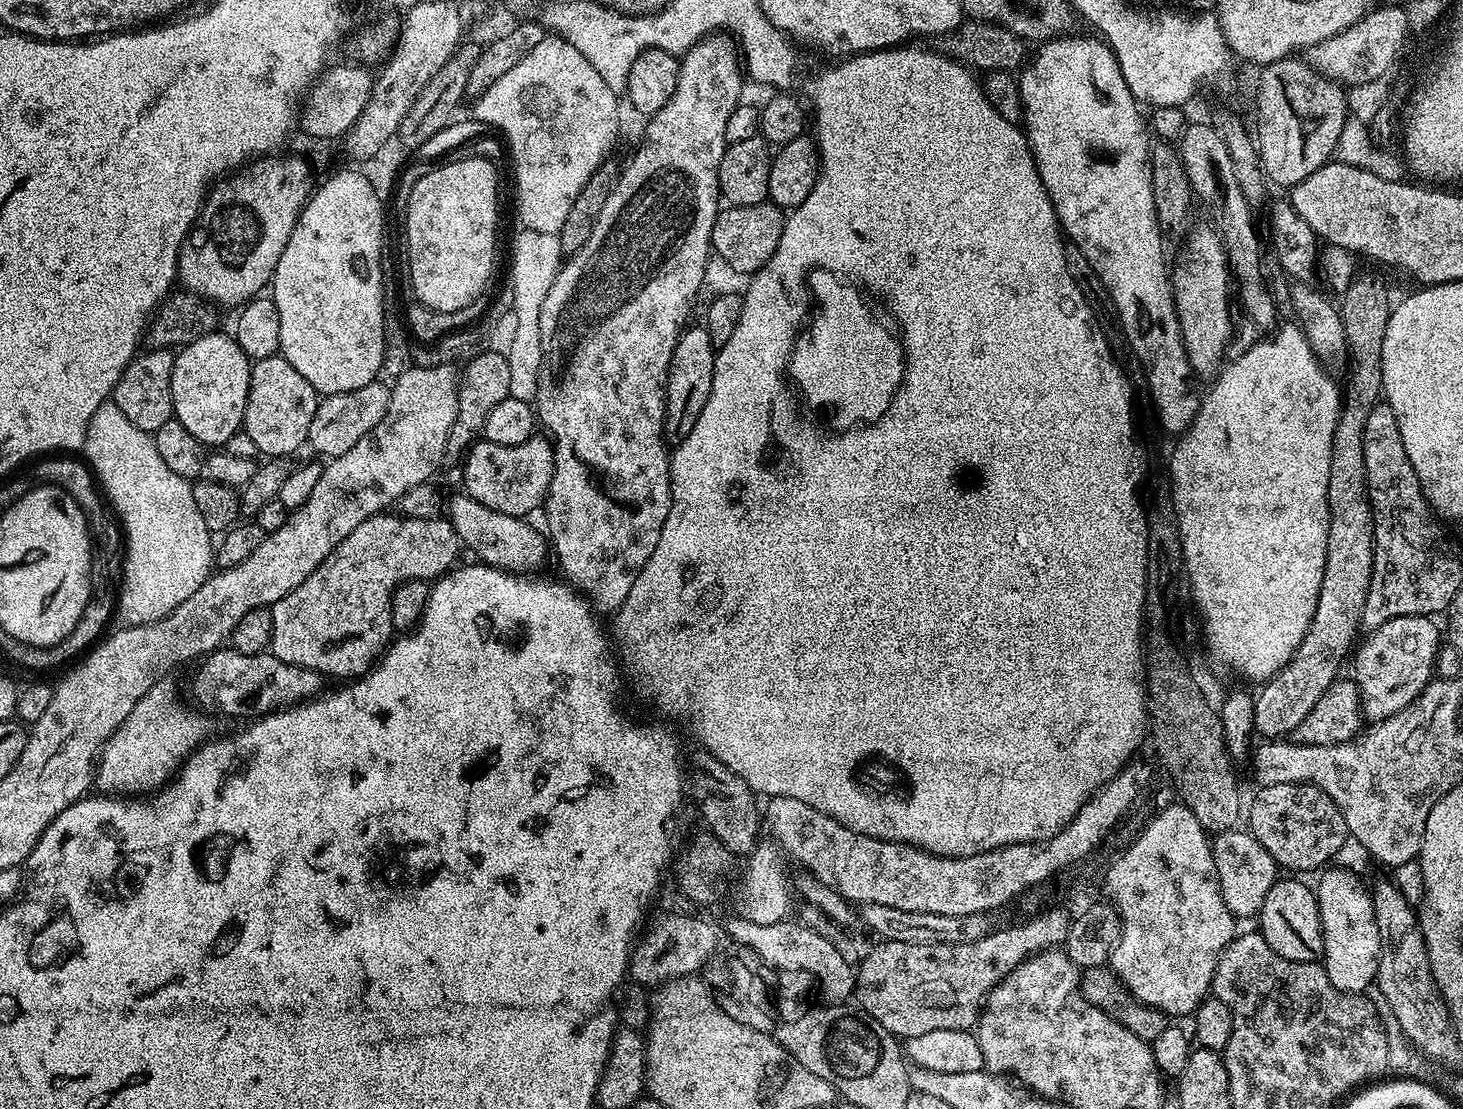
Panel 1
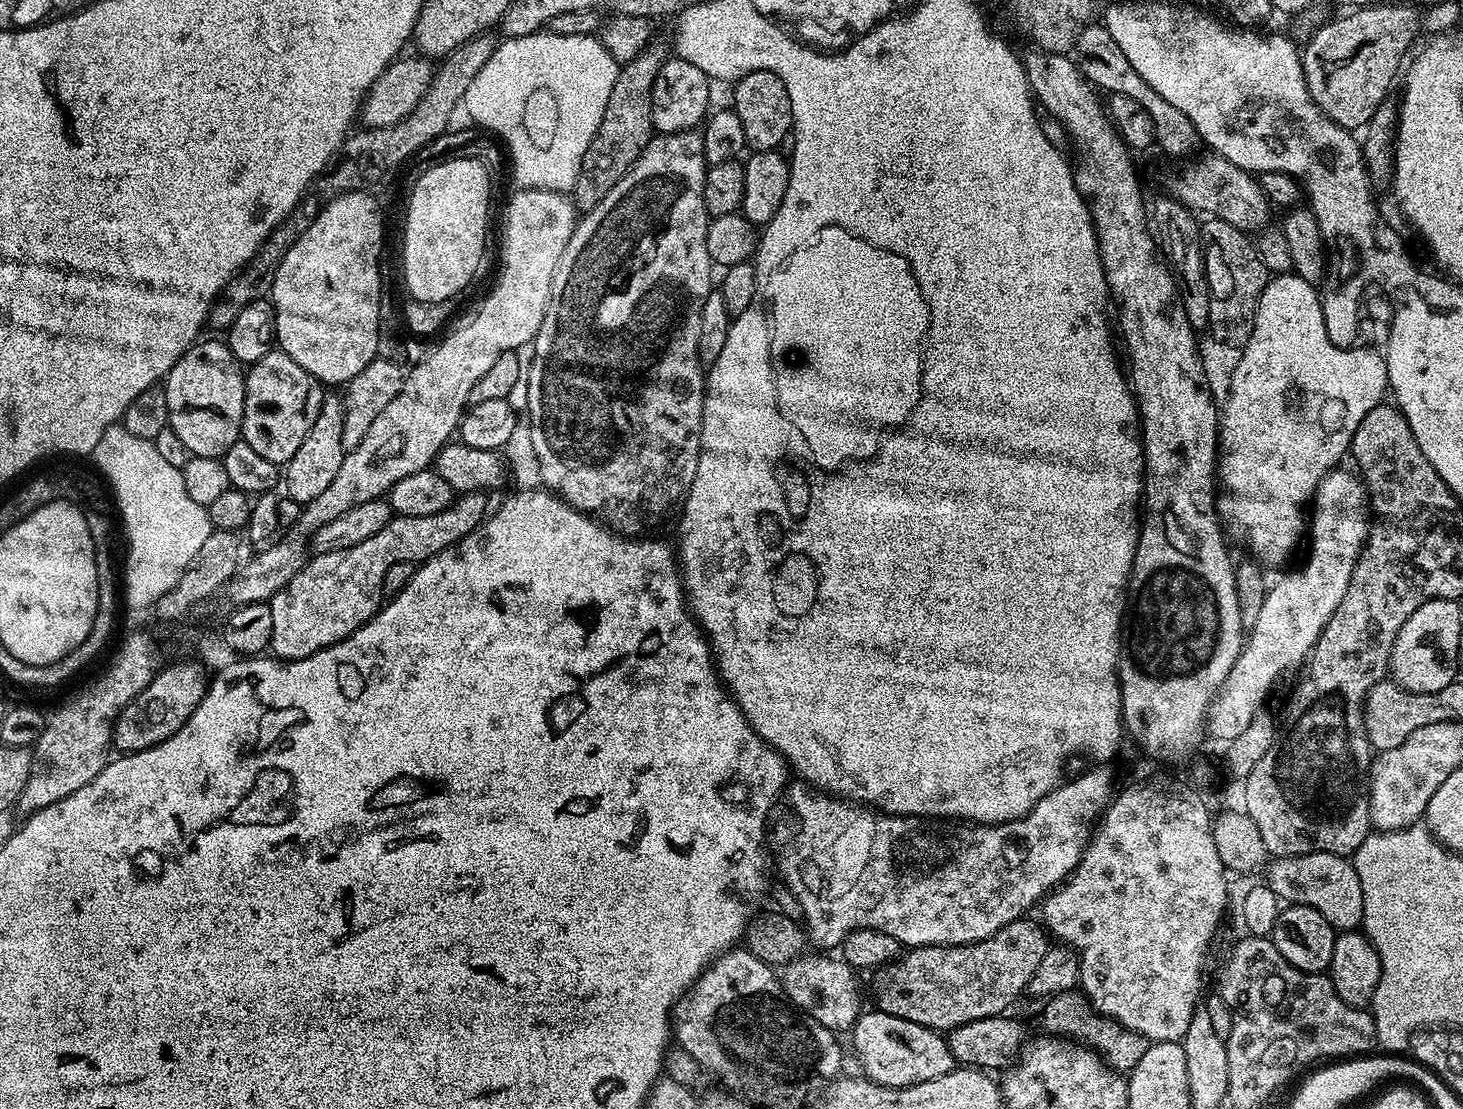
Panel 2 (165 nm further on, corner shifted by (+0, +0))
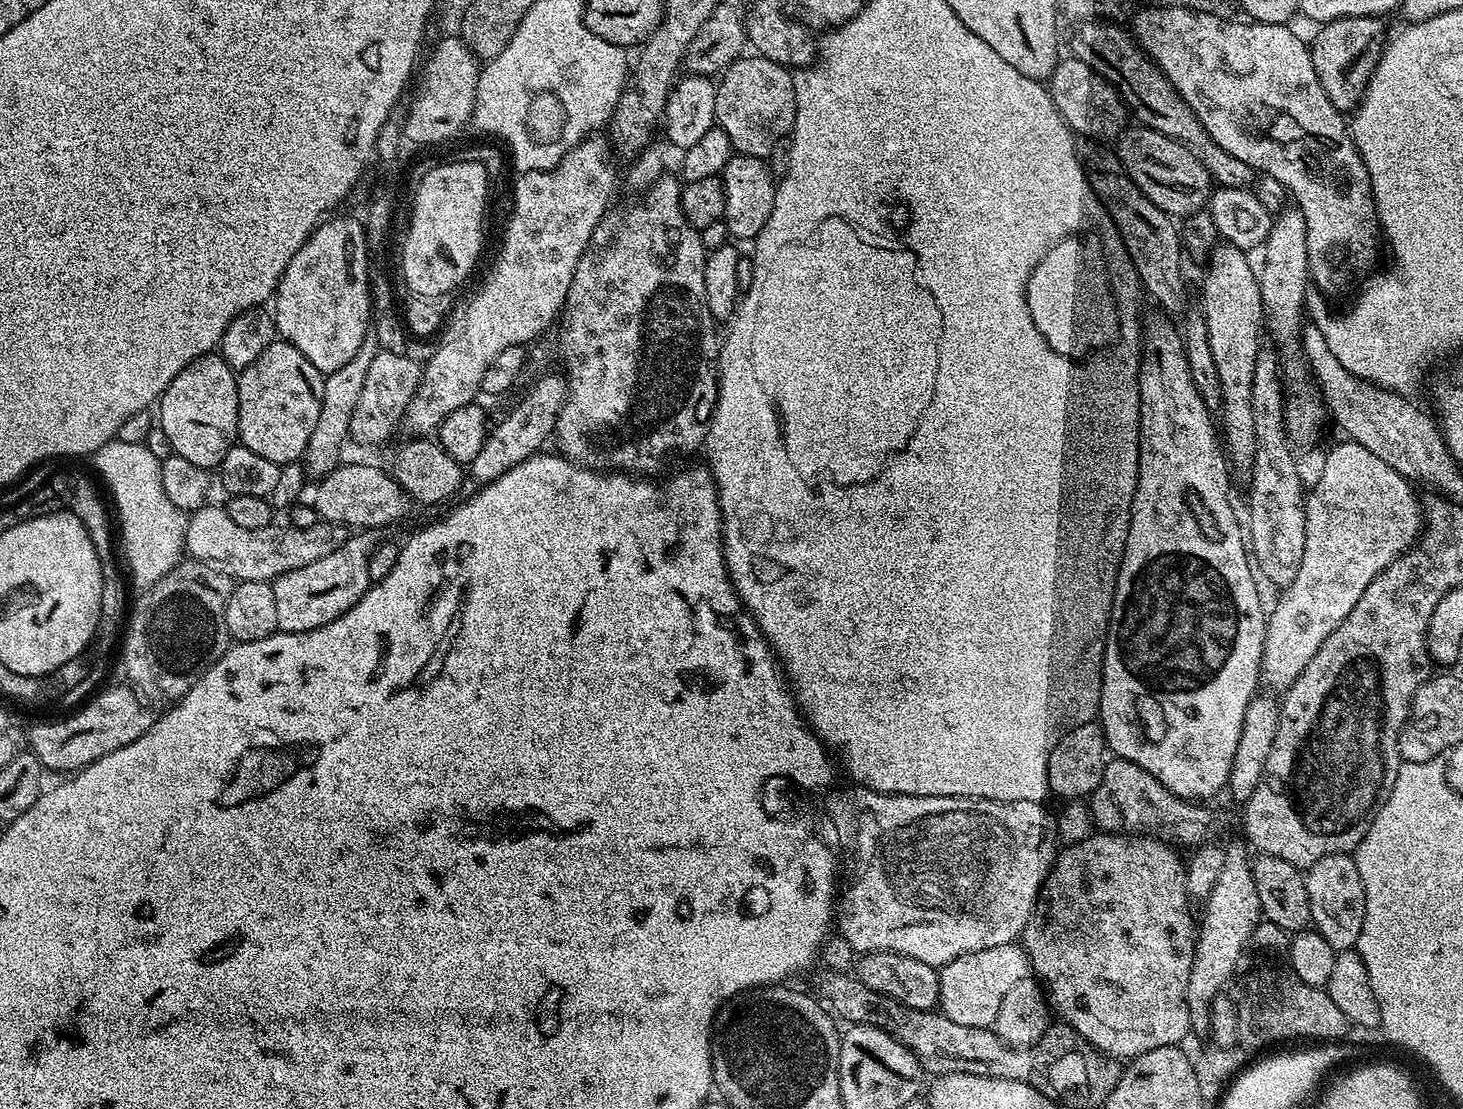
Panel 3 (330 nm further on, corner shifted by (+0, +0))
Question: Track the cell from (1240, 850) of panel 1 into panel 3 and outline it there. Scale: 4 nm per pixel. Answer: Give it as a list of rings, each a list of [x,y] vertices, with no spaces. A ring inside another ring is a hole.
[[[1349,853],[1327,855],[1311,865],[1305,875],[1307,882],[1307,897],[1310,898],[1311,918],[1315,931],[1322,934],[1326,942],[1336,951],[1351,951],[1355,949],[1358,938],[1361,937],[1362,925],[1365,921],[1365,888],[1362,886],[1361,874],[1358,872],[1355,857]]]

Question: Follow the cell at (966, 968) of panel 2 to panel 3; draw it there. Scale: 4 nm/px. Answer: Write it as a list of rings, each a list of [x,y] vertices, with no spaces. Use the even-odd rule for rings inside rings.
[[[1016,942],[959,956],[939,969],[939,1009],[962,1026],[993,1027],[1005,995],[1018,981],[1029,977],[1030,971],[1028,953]]]

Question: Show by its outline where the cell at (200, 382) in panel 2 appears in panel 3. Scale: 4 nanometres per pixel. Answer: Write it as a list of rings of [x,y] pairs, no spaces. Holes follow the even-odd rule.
[[[219,354],[200,356],[166,386],[160,395],[158,427],[170,438],[173,453],[207,470],[219,469],[226,450],[237,443],[238,426],[238,376]]]

